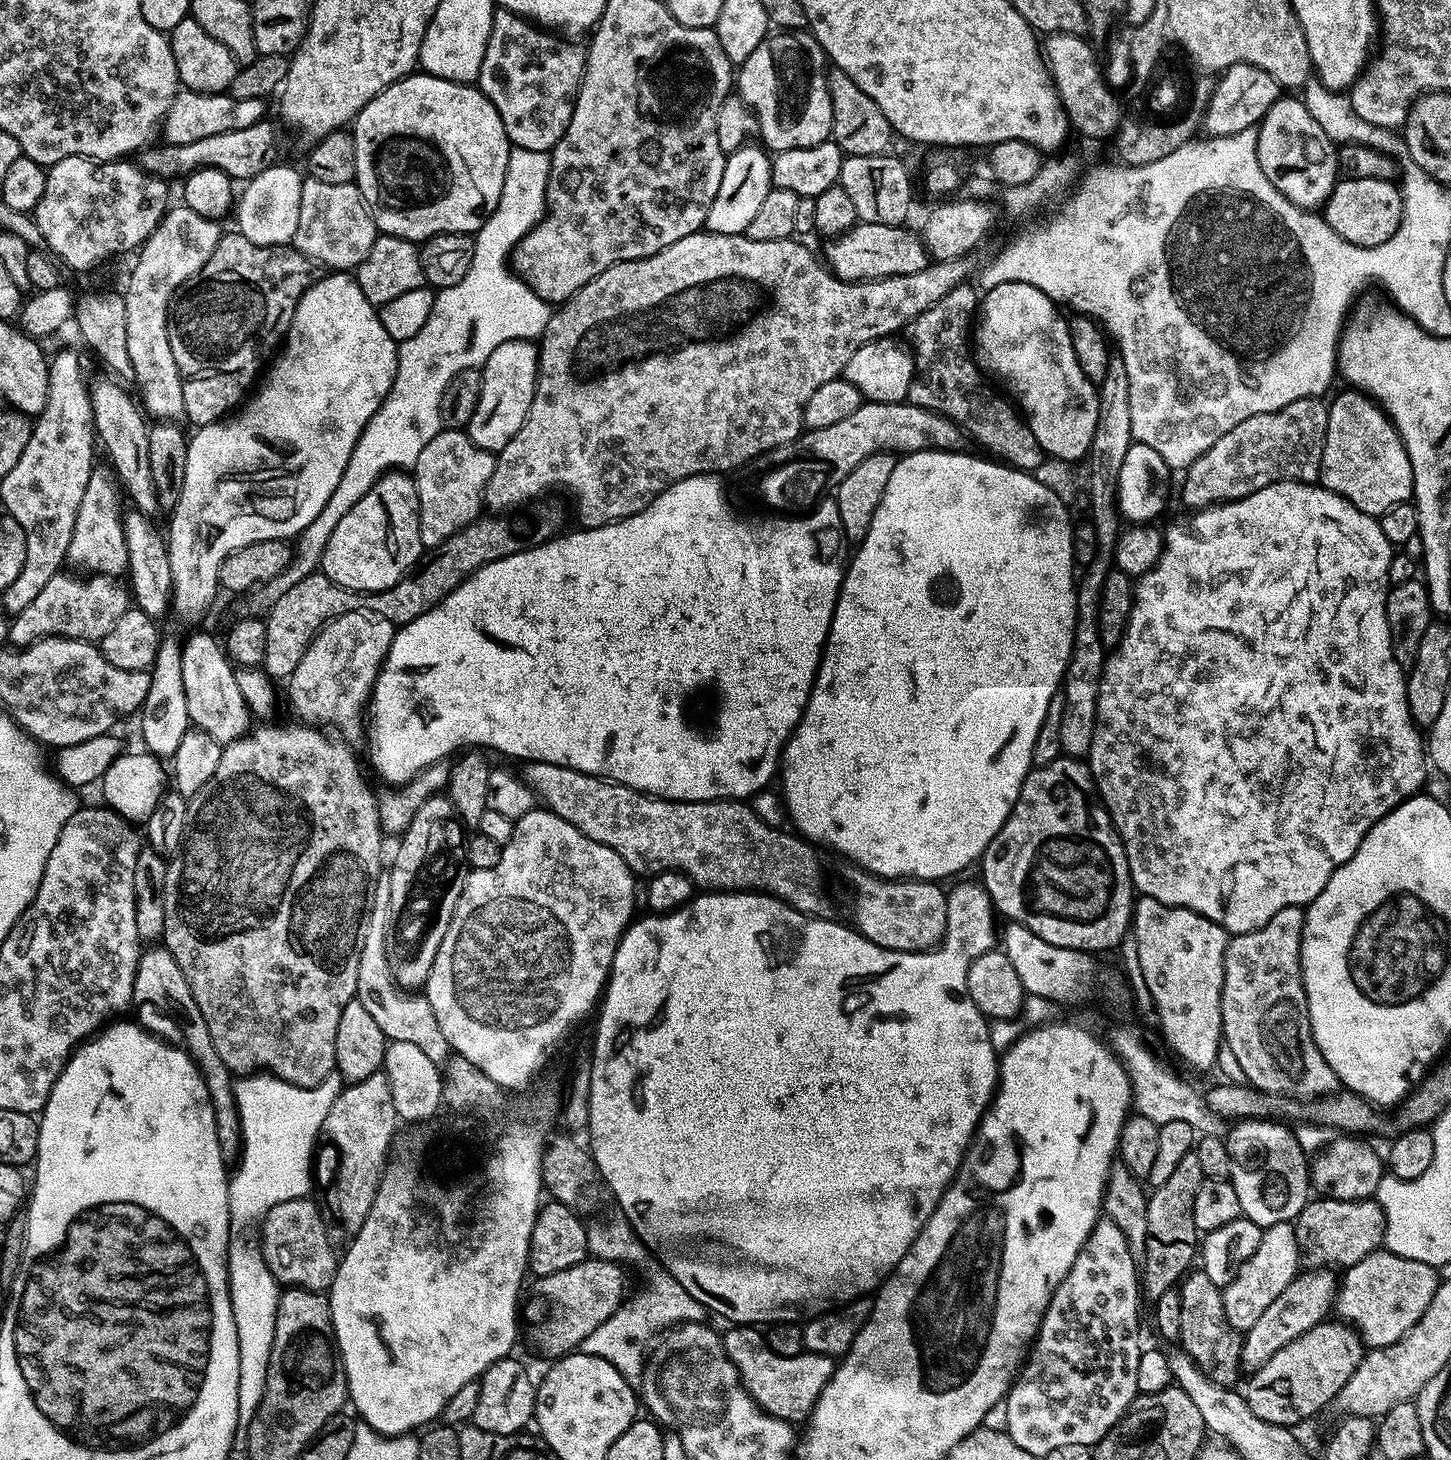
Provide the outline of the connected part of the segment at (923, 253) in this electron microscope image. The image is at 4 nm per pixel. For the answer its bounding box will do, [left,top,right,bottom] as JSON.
[822,222,930,280]

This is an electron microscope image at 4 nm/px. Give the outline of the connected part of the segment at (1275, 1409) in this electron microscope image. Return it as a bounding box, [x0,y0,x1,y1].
[1246,1322,1366,1426]

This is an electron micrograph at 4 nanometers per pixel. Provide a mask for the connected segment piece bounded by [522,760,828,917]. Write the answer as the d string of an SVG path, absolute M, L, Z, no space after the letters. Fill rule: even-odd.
M529 760L523 765L522 779L533 797L548 811L558 814L582 834L602 842L617 852L633 873L651 878L660 872L674 870L691 878L697 889L708 892L759 892L789 904L807 916L823 917L828 908L824 897L824 872L820 869L817 849L809 841L780 828L771 828L760 816L755 816L747 803L739 800L665 800L635 792L625 784L591 776L578 770Z

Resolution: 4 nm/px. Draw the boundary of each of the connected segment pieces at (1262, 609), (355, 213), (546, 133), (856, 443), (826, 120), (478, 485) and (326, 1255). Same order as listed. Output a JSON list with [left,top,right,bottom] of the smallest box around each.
[[1086,480,1430,934],[291,180,378,272],[478,8,585,153],[807,402,966,486],[734,30,832,153],[414,428,496,549],[258,1198,338,1293]]

